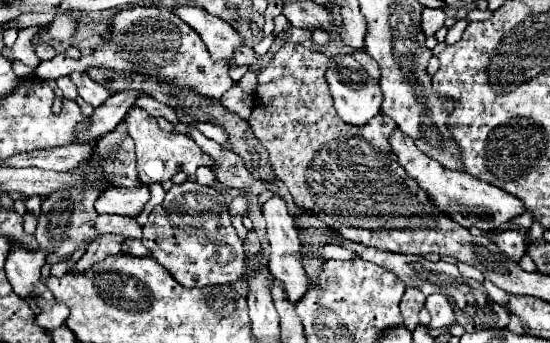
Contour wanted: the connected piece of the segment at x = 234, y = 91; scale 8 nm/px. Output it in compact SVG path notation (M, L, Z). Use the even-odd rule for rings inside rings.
M232 85L222 97L220 97L222 105L230 111L234 111L236 115L240 115L242 119L248 119L250 117L250 111L252 111L252 97L246 95L238 85Z

